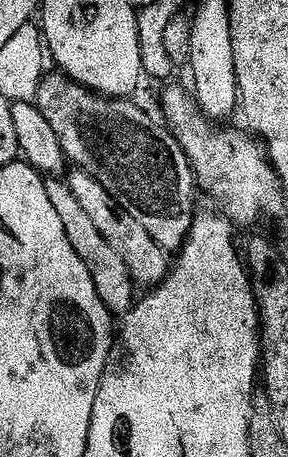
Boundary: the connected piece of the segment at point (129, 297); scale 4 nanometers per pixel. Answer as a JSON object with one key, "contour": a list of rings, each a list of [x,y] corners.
{"contour":[[[47,179],[46,189],[52,207],[56,210],[56,214],[60,214],[60,223],[64,226],[64,234],[68,234],[68,242],[72,242],[76,254],[80,254],[80,262],[88,266],[88,274],[92,274],[92,282],[96,282],[96,294],[100,294],[104,306],[115,317],[125,317],[136,303],[136,295],[134,296],[136,285],[128,274],[128,266],[124,266],[120,254],[116,254],[116,250],[112,250],[112,246],[108,246],[108,241],[101,236],[100,230],[96,230],[88,210],[81,208],[79,200],[73,196],[69,183],[65,179]]]}

